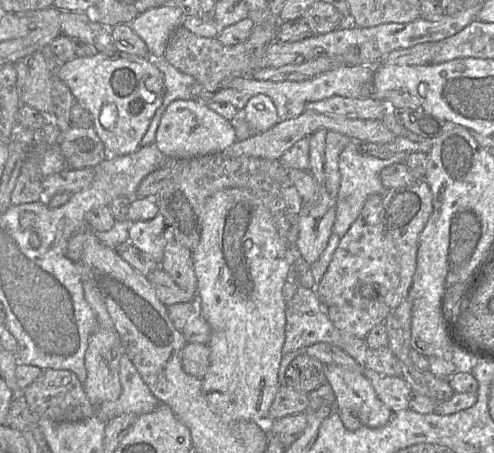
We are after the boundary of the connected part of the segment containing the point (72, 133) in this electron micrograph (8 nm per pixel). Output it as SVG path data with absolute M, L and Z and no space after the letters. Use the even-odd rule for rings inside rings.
M71 125L60 134L58 145L69 168L95 167L107 157L104 144L93 127Z

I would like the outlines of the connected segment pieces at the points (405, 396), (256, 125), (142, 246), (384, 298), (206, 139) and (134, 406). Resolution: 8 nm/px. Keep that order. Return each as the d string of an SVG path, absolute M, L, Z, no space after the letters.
M363 369L362 373L371 382L378 398L393 412L408 409L412 389L402 377L388 376L369 369Z
M263 94L250 98L243 111L253 133L264 133L280 122L275 104Z
M161 212L147 221L132 221L128 234L130 243L159 263L164 248L171 239L171 229L165 223Z
M423 179L415 185L390 189L384 195L370 195L359 216L346 234L340 238L325 274L315 287L315 292L334 326L341 330L359 329L358 335L365 339L377 324L384 323L391 310L408 295L416 270L419 236L433 212L432 193Z
M196 99L175 100L163 113L155 134L155 144L169 159L189 159L219 153L236 142L230 121Z
M125 353L120 359L119 379L121 394L116 403L115 415L123 413L141 415L154 411L162 404Z

